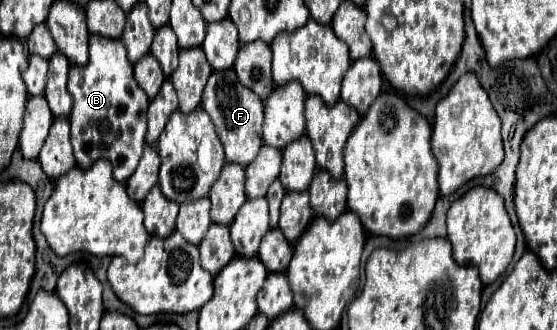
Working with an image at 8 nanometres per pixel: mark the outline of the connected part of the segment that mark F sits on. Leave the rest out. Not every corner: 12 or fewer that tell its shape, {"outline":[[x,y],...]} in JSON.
{"outline":[[213,71],[201,107],[227,163],[247,167],[263,145],[263,101]]}

